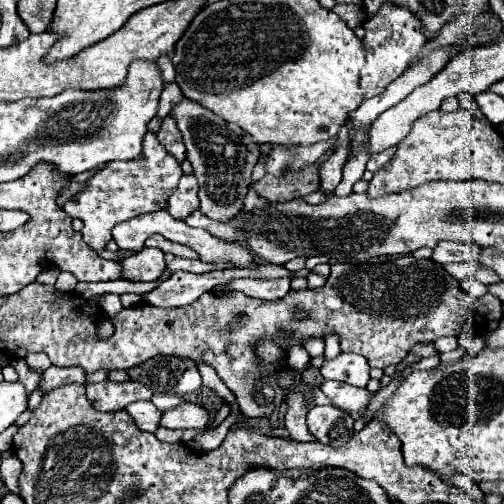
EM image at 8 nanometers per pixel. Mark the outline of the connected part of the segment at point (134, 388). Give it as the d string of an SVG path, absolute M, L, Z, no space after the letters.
M106 379L102 383L88 383L86 385L86 397L90 399L92 407L96 411L108 411L108 413L126 409L126 405L138 401L138 397L142 397L142 393L148 393L148 397L152 399L152 391L138 381L114 383L114 381Z

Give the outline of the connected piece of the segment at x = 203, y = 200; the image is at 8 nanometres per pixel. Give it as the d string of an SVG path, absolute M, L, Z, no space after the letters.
M182 97L180 103L172 105L170 115L184 137L186 157L192 163L192 169L200 183L200 189L198 189L200 209L204 211L206 217L214 221L232 219L240 211L242 201L248 193L248 185L252 181L250 179L252 169L260 157L258 145L242 143L242 139L238 139L238 133L228 123L224 123L224 119L216 117L212 111L208 111L200 103L192 103L192 99L188 97Z

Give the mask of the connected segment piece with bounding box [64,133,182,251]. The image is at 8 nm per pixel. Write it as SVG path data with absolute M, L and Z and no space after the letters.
M146 133L144 159L140 159L140 161L112 161L106 169L98 171L88 181L88 187L82 193L72 197L64 205L64 211L70 217L78 217L84 221L84 231L82 231L84 241L94 251L102 251L102 249L106 249L106 243L112 239L110 231L116 223L128 221L128 219L138 217L142 213L164 209L170 193L178 185L180 175L182 175L180 163L158 143L154 133Z

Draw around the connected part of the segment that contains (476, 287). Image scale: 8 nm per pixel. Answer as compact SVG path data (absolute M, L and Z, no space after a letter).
M466 279L460 285L462 285L462 289L466 289L472 295L472 299L480 299L482 295L488 293L488 287L486 285L480 285L476 279Z

